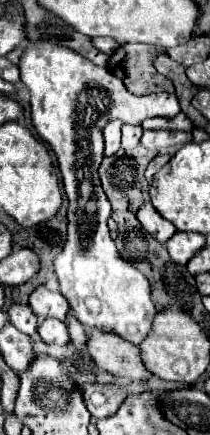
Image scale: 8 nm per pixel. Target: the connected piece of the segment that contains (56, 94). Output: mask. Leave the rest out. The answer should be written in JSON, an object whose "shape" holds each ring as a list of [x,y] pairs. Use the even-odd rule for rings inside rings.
{"shape":[[[26,41],[26,49],[18,61],[20,77],[26,89],[30,91],[30,107],[32,107],[32,125],[36,127],[36,133],[40,139],[44,139],[52,151],[56,153],[58,167],[64,177],[64,189],[70,201],[68,207],[68,239],[64,249],[54,261],[56,277],[60,281],[60,293],[70,303],[74,317],[84,327],[98,327],[102,331],[110,331],[120,335],[126,341],[132,341],[134,345],[140,345],[146,333],[152,327],[152,321],[156,317],[156,307],[150,297],[150,283],[148,279],[134,269],[128,261],[124,261],[114,245],[114,241],[108,235],[108,217],[110,217],[110,201],[106,199],[100,179],[98,179],[98,167],[102,161],[104,141],[102,141],[102,129],[108,121],[120,119],[128,125],[140,125],[146,117],[174,117],[180,113],[180,105],[174,93],[158,93],[158,95],[132,95],[126,91],[120,77],[110,73],[106,67],[98,67],[86,57],[74,53],[72,49],[52,43],[52,41]]]}

